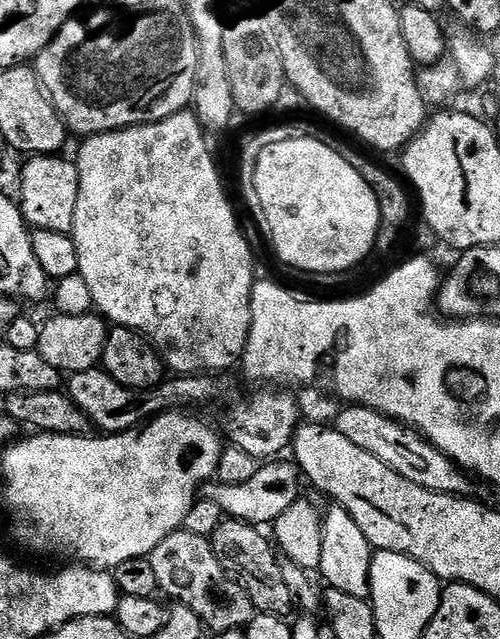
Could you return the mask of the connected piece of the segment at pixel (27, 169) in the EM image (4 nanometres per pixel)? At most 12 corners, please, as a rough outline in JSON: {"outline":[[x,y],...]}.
{"outline":[[30,155],[19,203],[33,230],[72,233],[79,170]]}

